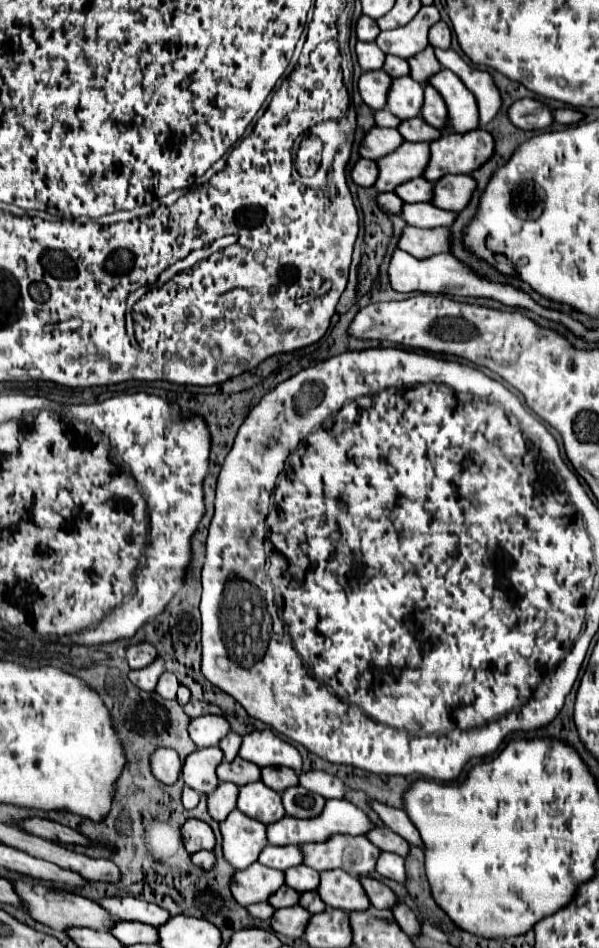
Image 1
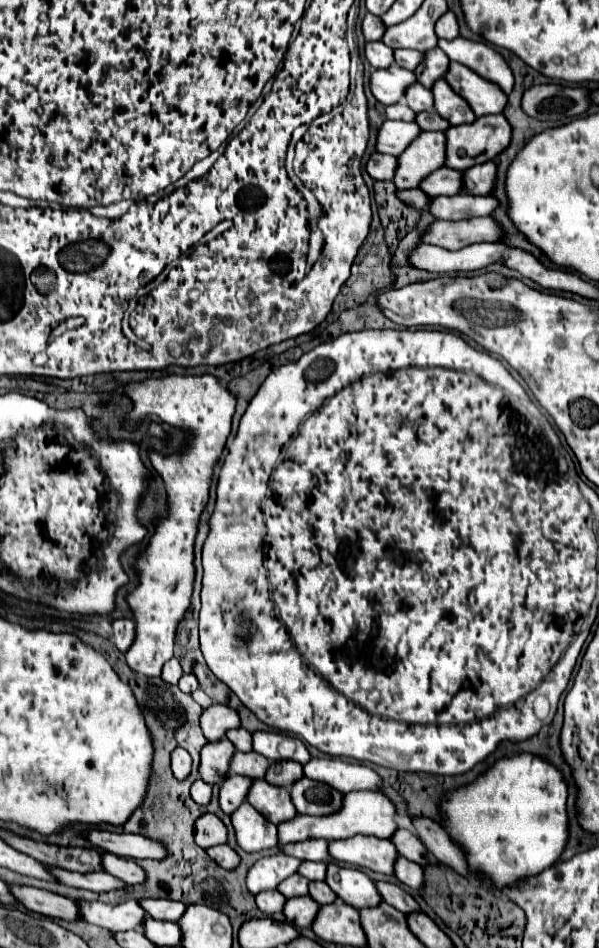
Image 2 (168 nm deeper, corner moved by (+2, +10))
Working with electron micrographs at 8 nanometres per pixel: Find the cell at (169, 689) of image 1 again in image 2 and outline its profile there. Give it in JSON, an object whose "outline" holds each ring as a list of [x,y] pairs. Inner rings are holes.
{"outline":[[[175,657],[169,659],[169,661],[163,665],[161,679],[165,679],[165,683],[169,683],[169,685],[177,685],[177,681],[179,681],[181,675],[183,675],[183,669],[181,669],[181,665],[179,665],[179,661],[177,661]]]}

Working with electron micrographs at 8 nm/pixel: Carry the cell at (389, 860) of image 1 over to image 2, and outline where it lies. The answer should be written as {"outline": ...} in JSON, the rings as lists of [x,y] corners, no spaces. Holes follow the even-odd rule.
{"outline":[[[399,855],[393,869],[395,869],[395,877],[401,883],[405,883],[407,887],[417,889],[417,887],[423,885],[423,869],[421,869],[421,865],[417,865],[417,863],[413,863],[413,861]]]}

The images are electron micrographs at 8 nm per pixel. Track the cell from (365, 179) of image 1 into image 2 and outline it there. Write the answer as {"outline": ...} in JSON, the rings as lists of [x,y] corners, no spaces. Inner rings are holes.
{"outline":[[[373,153],[365,165],[367,173],[373,179],[393,179],[393,171],[397,167],[397,157],[393,155],[383,155],[383,153]]]}

